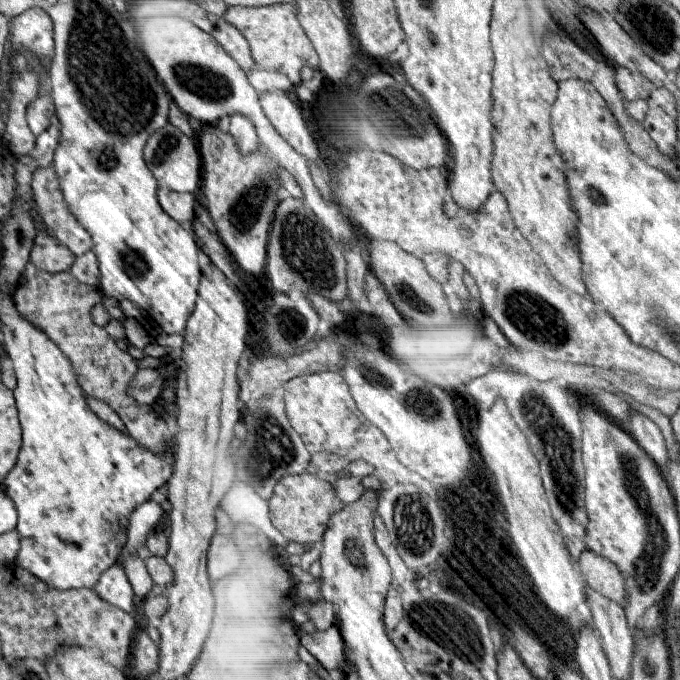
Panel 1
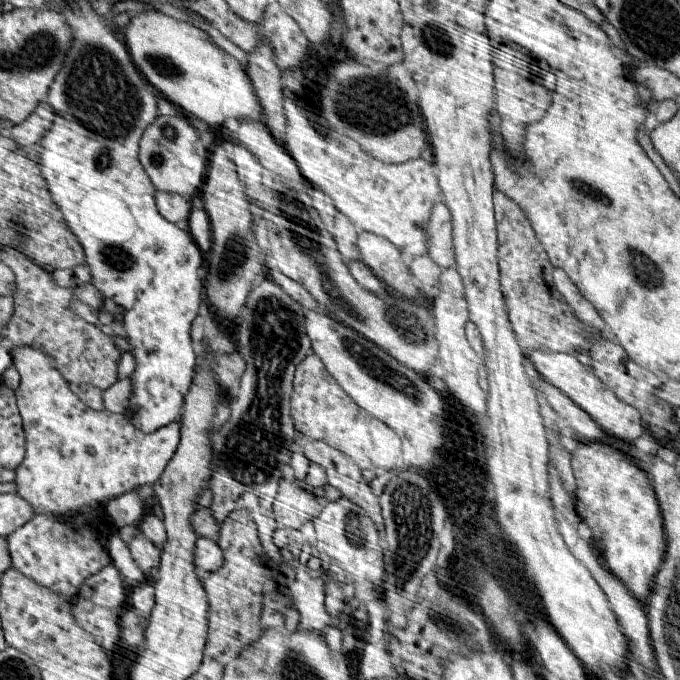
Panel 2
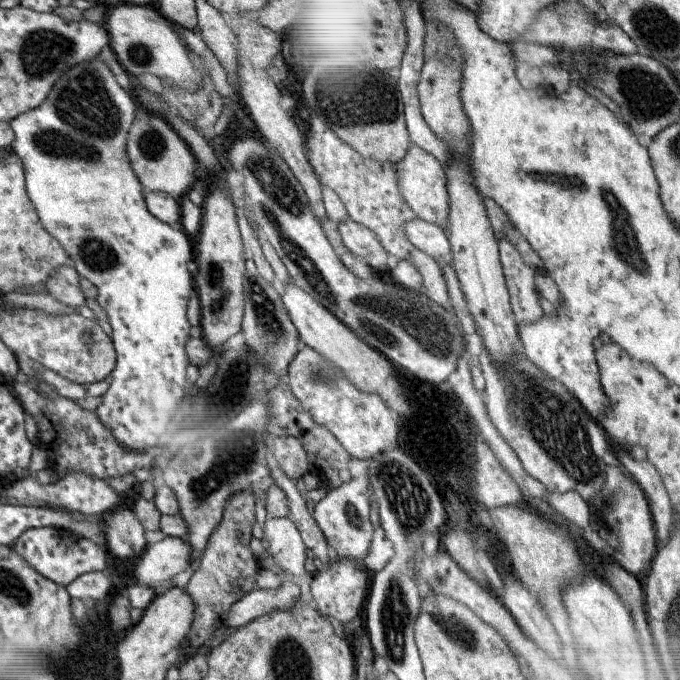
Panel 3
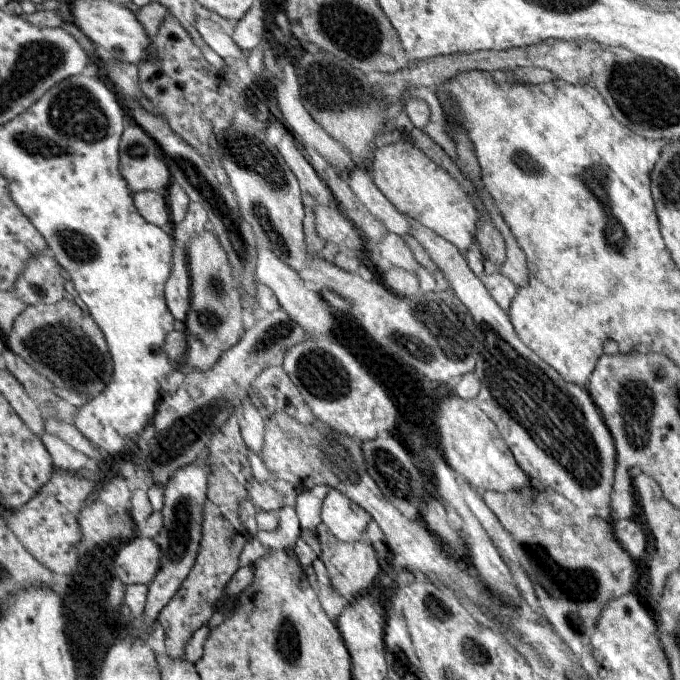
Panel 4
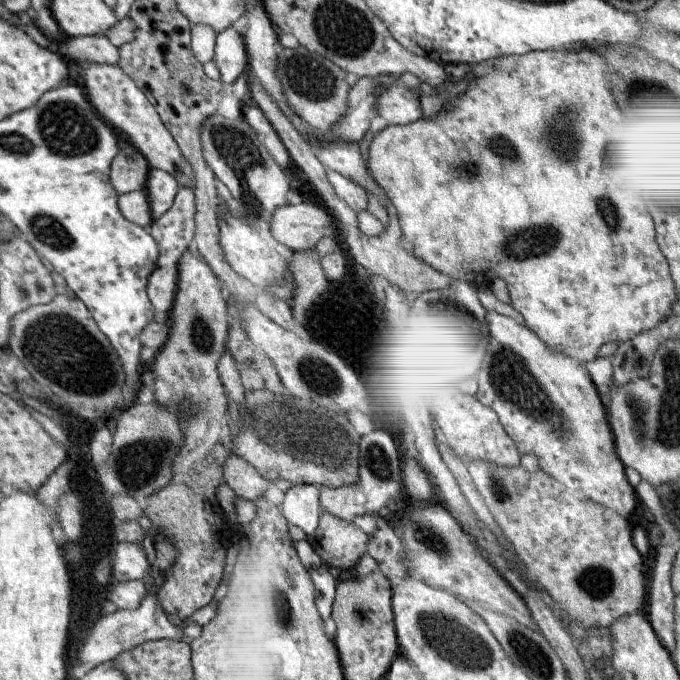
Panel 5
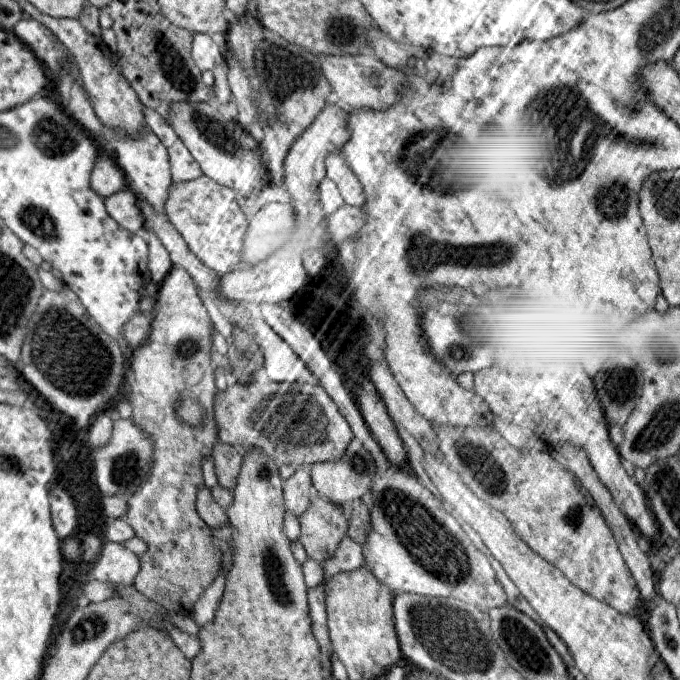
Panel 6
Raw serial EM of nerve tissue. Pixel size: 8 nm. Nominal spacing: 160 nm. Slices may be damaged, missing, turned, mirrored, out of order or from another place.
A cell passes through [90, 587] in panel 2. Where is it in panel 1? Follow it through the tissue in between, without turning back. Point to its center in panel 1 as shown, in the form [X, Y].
[115, 585]

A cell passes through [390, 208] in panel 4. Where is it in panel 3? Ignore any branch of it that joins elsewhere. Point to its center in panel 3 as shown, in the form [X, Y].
[426, 237]

